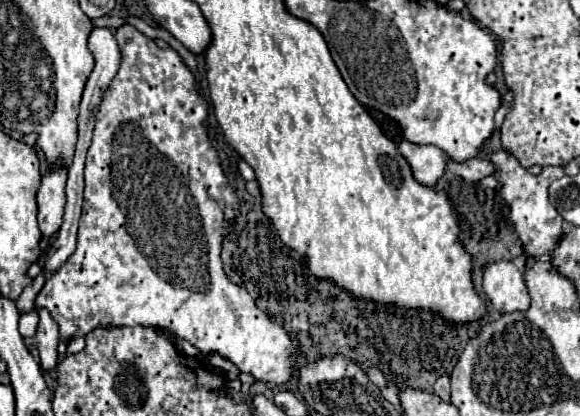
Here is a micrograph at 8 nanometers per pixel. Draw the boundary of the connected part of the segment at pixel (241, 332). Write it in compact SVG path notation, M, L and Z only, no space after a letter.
M121 25L115 31L115 39L119 43L121 49L121 65L119 71L115 75L115 79L111 81L109 89L103 95L103 101L99 105L99 111L95 115L95 131L93 131L93 141L87 153L87 163L85 163L85 201L83 201L83 211L81 211L81 219L79 219L79 231L77 231L77 249L75 253L65 261L65 265L59 267L57 273L53 273L53 277L45 283L45 287L41 289L41 293L37 295L37 307L45 307L51 317L57 321L59 325L59 333L63 341L71 341L75 337L83 337L89 331L97 329L97 327L105 327L105 325L151 325L151 327L163 327L167 331L173 331L175 337L189 341L191 345L199 347L203 353L217 353L223 359L229 359L241 373L249 373L259 381L267 381L267 383L287 383L293 377L293 359L299 355L299 351L295 349L293 341L289 339L289 335L285 333L283 327L279 327L277 323L273 323L267 313L263 313L255 301L249 297L249 293L231 283L223 271L223 263L221 263L221 247L223 247L223 239L231 233L231 221L239 215L239 199L235 195L235 189L231 187L231 183L227 181L223 167L221 167L221 159L219 159L219 151L213 147L211 135L209 135L209 101L205 99L199 81L195 79L195 75L191 73L191 69L183 63L183 59L179 57L179 53L175 49L161 49L157 47L155 41L151 41L149 37L145 37L143 33L139 33L133 25Z

